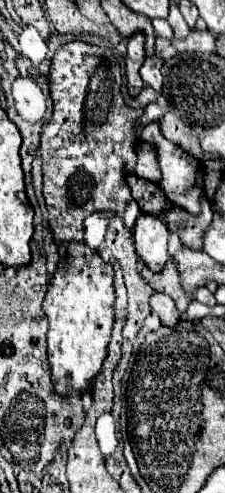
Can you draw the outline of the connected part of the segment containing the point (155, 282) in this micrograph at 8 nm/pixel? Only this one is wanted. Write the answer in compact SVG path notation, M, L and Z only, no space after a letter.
M168 261L168 267L164 267L162 273L152 273L152 271L146 271L144 265L140 265L140 271L142 271L142 277L146 279L146 283L154 289L154 291L160 291L160 293L166 293L168 297L172 297L176 301L176 307L184 313L186 307L188 307L188 299L184 299L184 291L180 287L180 281L178 281L178 275L176 275L176 265L172 261Z

